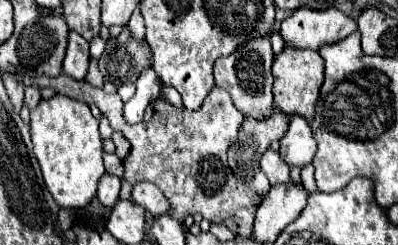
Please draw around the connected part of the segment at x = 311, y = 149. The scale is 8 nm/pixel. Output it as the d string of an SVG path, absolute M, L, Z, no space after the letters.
M291 115L289 129L281 137L281 149L279 151L281 151L281 157L289 165L305 167L307 163L313 161L315 151L317 151L317 143L311 135L311 125L305 117Z

